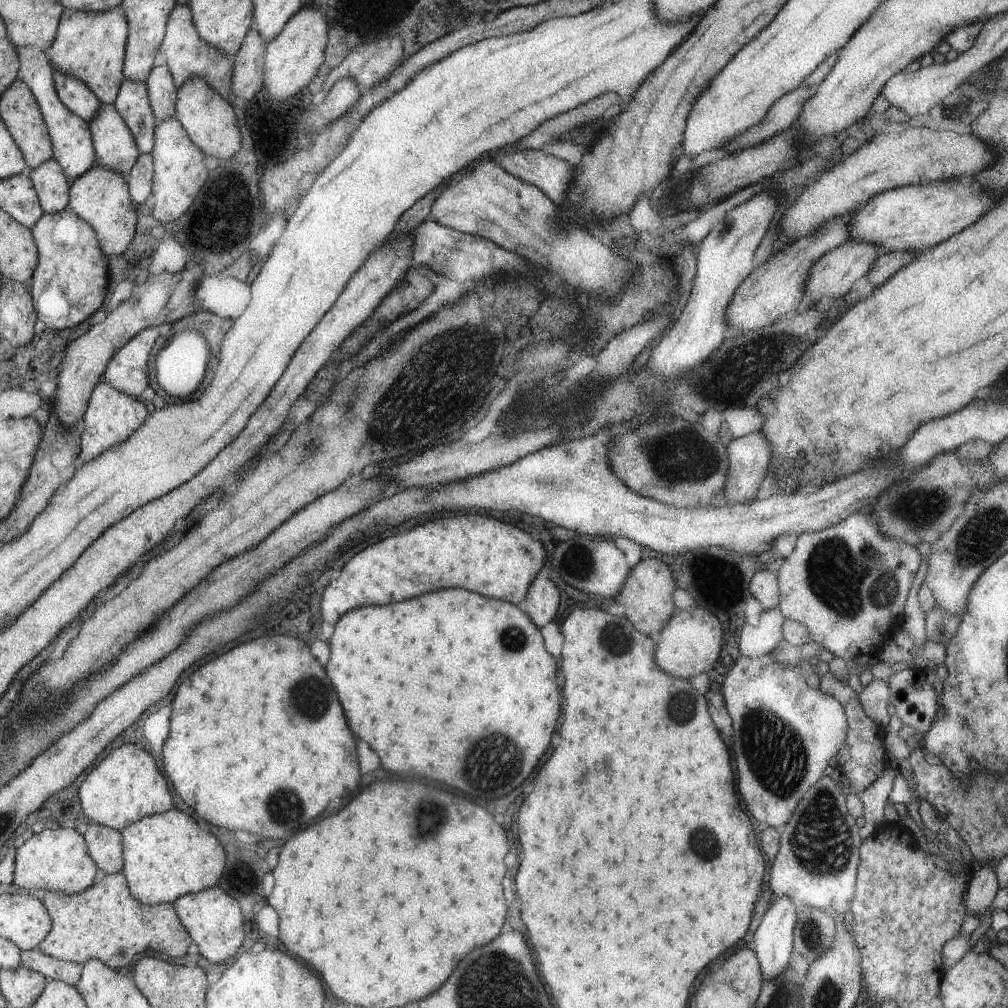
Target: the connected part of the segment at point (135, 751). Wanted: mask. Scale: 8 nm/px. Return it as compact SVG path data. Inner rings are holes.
M124 744L110 752L82 782L79 799L84 814L92 822L119 831L141 818L174 809L172 792L156 760L136 744Z

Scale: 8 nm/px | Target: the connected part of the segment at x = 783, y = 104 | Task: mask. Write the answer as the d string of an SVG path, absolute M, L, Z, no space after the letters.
M809 83L787 92L767 110L766 116L756 126L745 130L741 135L738 135L721 148L733 153L766 142L779 132L789 129L798 122L804 103L811 96L814 96L816 91L817 85Z

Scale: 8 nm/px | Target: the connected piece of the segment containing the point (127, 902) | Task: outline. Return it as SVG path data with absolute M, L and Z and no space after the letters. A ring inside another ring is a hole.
M122 872L114 874L106 874L100 882L94 883L90 888L87 888L84 892L81 893L72 893L67 895L66 893L60 891L46 891L44 898L42 898L44 906L47 908L47 911L50 913L53 925L50 931L50 934L40 942L39 946L35 949L29 951L21 951L21 964L22 966L29 968L31 971L36 971L45 976L48 980L52 979L55 981L62 981L70 986L76 987L80 982L81 974L83 971L83 966L87 960L98 959L101 960L106 966L109 966L111 969L119 970L128 966L136 954L142 954L142 952L160 952L160 954L167 954L172 958L172 956L186 956L190 944L192 944L193 938L190 936L190 933L186 930L186 927L182 924L182 921L177 915L176 909L172 903L160 903L159 905L145 905L136 900L129 891L129 886L126 880L126 877Z

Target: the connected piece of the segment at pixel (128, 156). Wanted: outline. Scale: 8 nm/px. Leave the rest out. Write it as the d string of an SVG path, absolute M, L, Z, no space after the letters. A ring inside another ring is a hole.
M102 104L89 125L97 163L127 176L141 152L130 127L114 104Z

